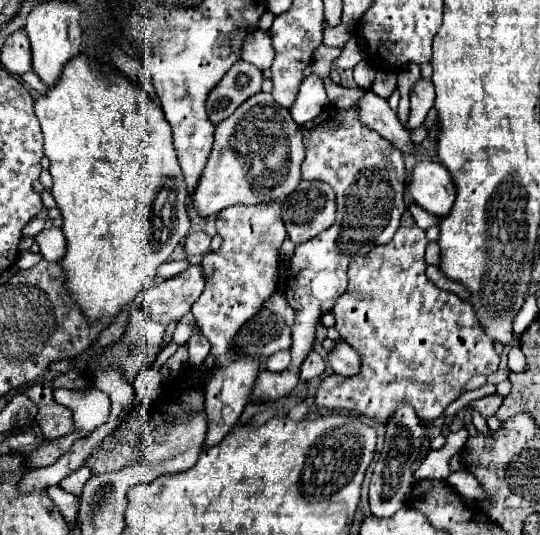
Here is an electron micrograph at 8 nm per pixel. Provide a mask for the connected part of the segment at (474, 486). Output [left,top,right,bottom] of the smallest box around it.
[446,470,486,500]

